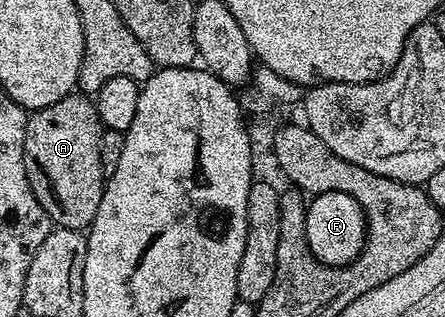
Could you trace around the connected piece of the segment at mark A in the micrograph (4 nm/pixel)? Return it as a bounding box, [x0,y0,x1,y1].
[25,92,107,231]

